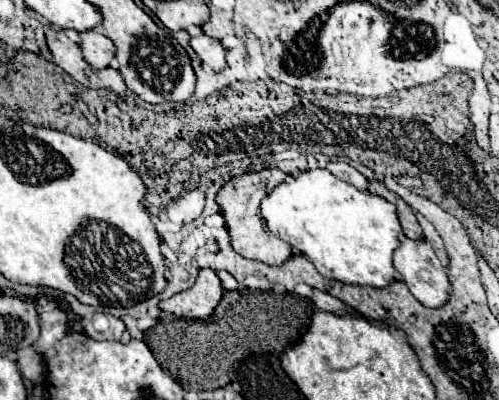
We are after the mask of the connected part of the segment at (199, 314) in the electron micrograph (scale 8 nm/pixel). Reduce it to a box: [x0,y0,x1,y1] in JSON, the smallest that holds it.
[160,270,224,320]

